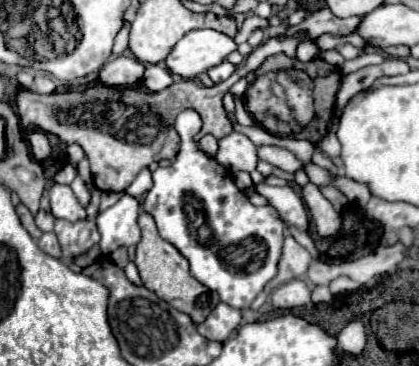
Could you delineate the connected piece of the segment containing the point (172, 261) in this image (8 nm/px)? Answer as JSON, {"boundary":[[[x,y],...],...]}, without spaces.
{"boundary":[[[142,211],[140,217],[138,217],[138,225],[142,229],[142,239],[136,245],[136,259],[134,259],[134,263],[136,263],[138,271],[140,271],[140,279],[142,279],[144,287],[154,291],[160,299],[168,301],[168,305],[172,305],[174,309],[180,309],[182,313],[188,313],[192,317],[192,321],[198,325],[220,303],[218,295],[214,291],[210,291],[208,287],[204,287],[200,281],[196,281],[190,275],[188,261],[178,253],[176,247],[172,247],[168,241],[164,241],[158,235],[156,223],[154,223],[150,213]]]}

